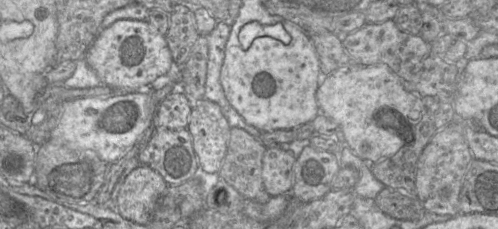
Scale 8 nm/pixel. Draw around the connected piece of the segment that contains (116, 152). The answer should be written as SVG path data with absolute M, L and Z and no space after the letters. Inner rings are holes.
M170 82L162 89L150 93L127 93L108 98L88 97L64 101L60 121L51 132L49 140L70 149L91 151L102 161L112 164L124 156L142 133L154 124L158 105L178 88L176 82Z

